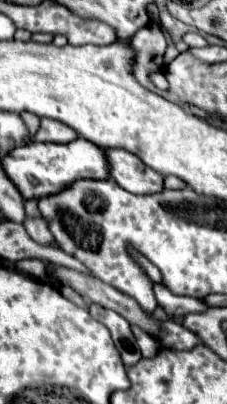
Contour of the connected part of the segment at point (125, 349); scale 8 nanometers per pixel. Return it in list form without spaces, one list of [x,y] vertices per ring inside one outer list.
[[[90,304],[88,310],[90,310],[94,320],[98,320],[100,324],[104,324],[110,330],[112,340],[122,356],[124,366],[134,366],[142,356],[140,356],[140,350],[136,346],[136,340],[134,340],[134,334],[130,330],[128,320],[122,318],[120,314],[116,314],[114,310],[108,310],[100,304]]]

